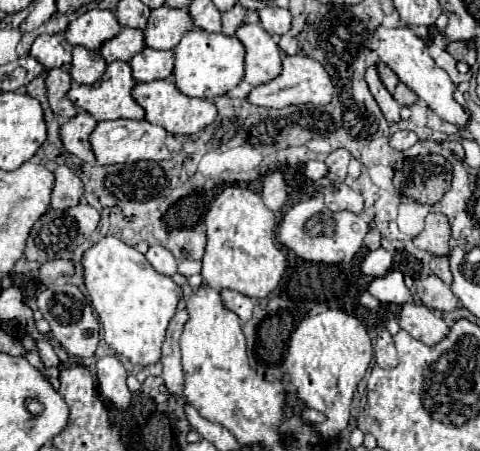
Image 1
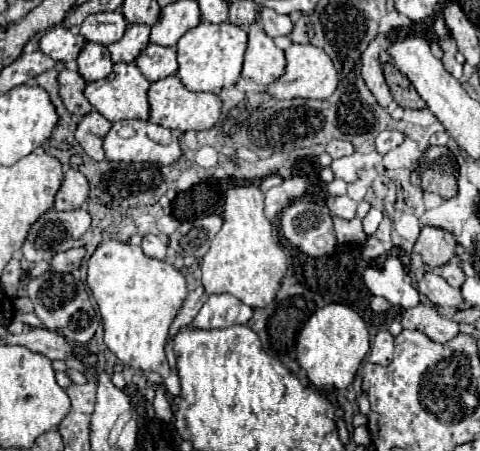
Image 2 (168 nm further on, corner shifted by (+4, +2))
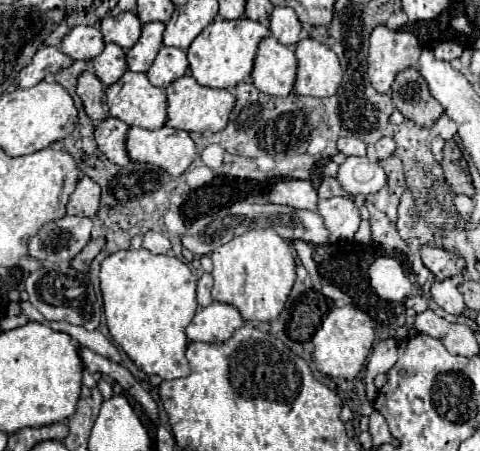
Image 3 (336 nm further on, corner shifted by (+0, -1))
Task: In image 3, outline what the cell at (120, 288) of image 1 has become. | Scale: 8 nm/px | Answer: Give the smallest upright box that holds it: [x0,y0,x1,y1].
[99,248,197,380]

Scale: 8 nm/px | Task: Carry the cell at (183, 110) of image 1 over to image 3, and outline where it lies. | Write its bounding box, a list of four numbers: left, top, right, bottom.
[165,74,235,134]

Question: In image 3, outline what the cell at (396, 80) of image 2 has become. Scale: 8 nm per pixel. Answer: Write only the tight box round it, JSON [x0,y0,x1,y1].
[393,68,443,126]

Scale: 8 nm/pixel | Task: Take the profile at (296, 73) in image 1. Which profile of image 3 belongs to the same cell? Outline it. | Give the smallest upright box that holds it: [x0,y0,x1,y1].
[293,38,343,98]

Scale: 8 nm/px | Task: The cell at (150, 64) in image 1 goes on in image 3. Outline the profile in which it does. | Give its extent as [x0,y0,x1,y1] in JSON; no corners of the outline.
[147,46,189,88]

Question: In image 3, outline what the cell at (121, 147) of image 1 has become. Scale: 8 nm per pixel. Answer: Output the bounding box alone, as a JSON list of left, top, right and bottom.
[125,126,197,176]

